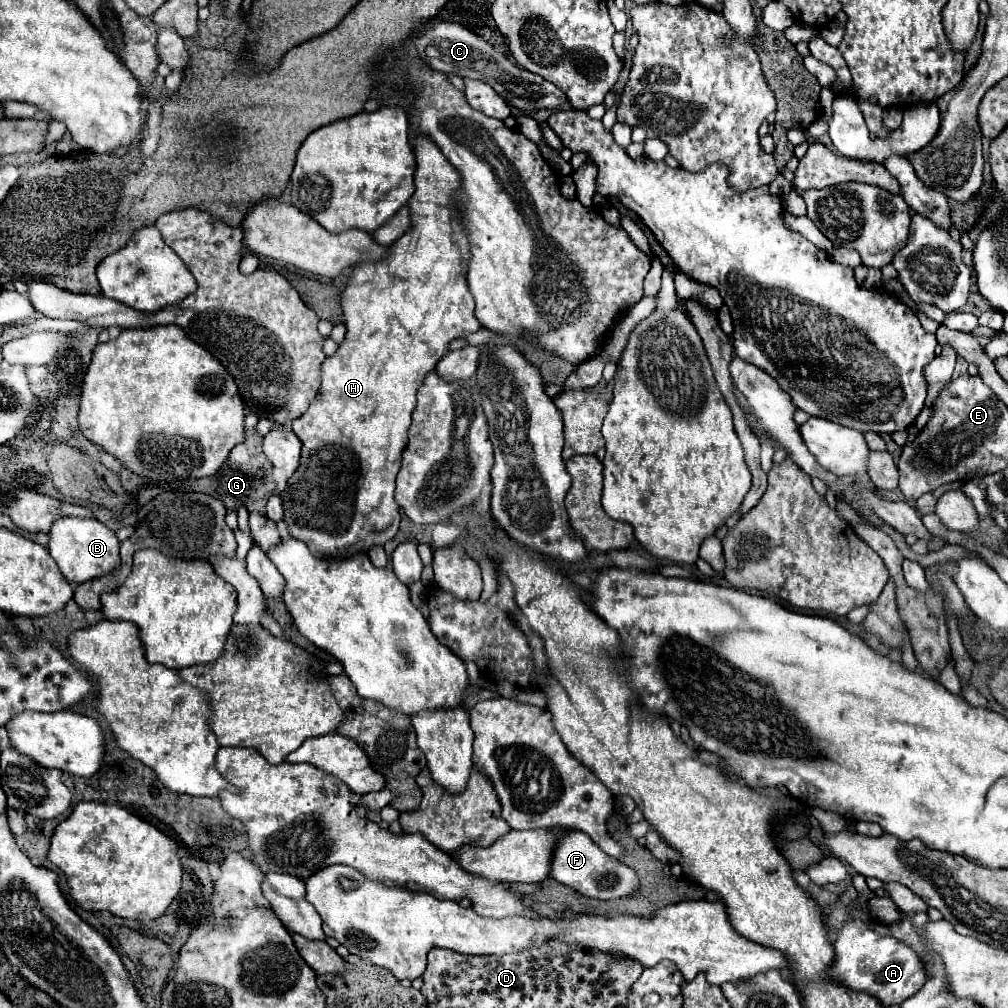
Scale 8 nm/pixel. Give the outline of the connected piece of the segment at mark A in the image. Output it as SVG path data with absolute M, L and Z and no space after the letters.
M854 899L850 903L850 921L842 925L834 943L836 963L832 975L850 989L866 991L878 997L884 1007L900 1005L902 1001L918 993L918 989L922 989L922 985L926 983L924 965L914 949L902 945L902 941L870 929L870 919L864 919L862 913L868 913L868 903L862 899Z

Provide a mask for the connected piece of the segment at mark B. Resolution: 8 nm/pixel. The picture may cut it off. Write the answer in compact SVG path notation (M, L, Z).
M60 517L48 531L48 551L54 557L58 569L70 583L84 583L102 577L120 565L120 541L104 523L86 517Z

